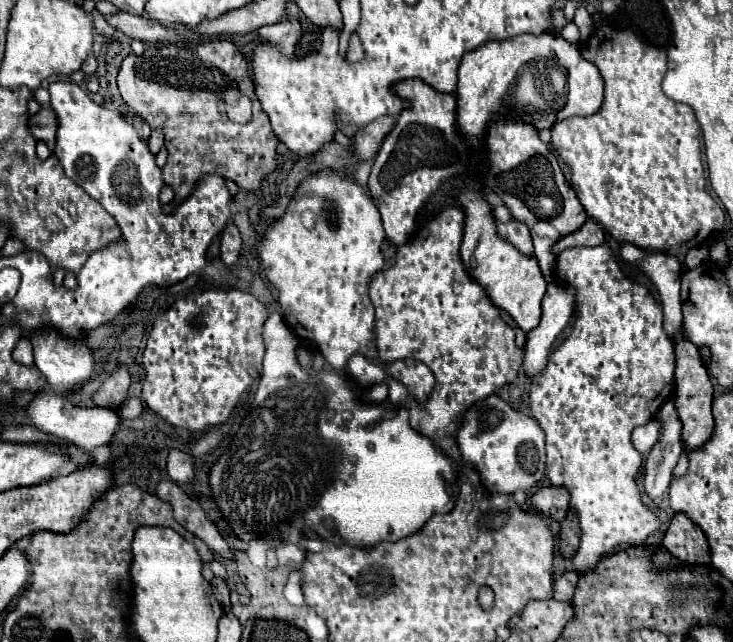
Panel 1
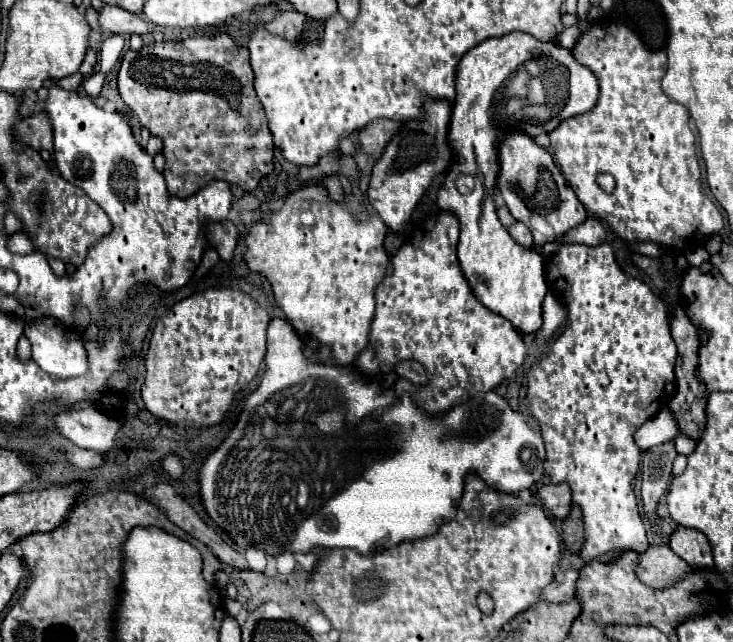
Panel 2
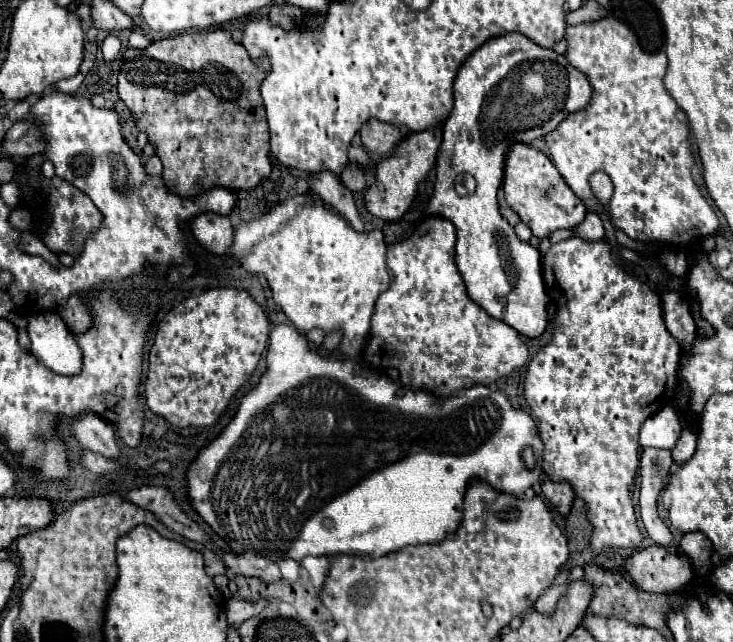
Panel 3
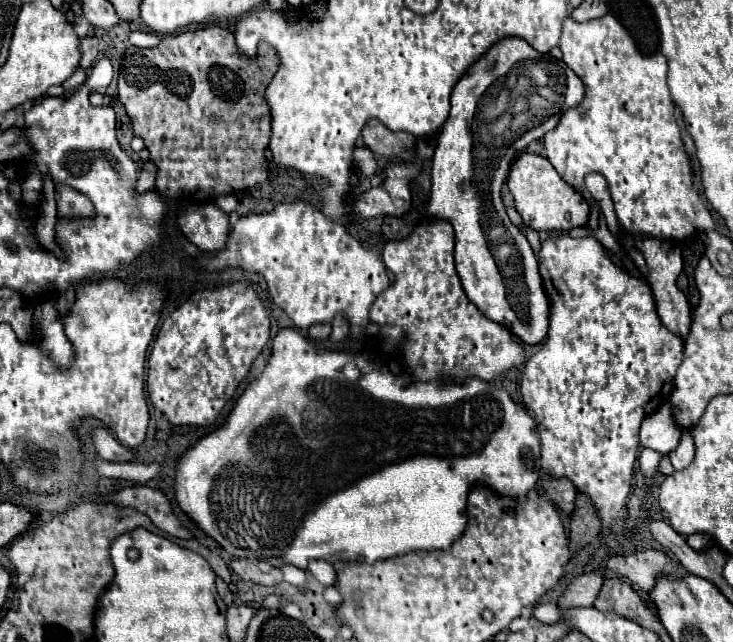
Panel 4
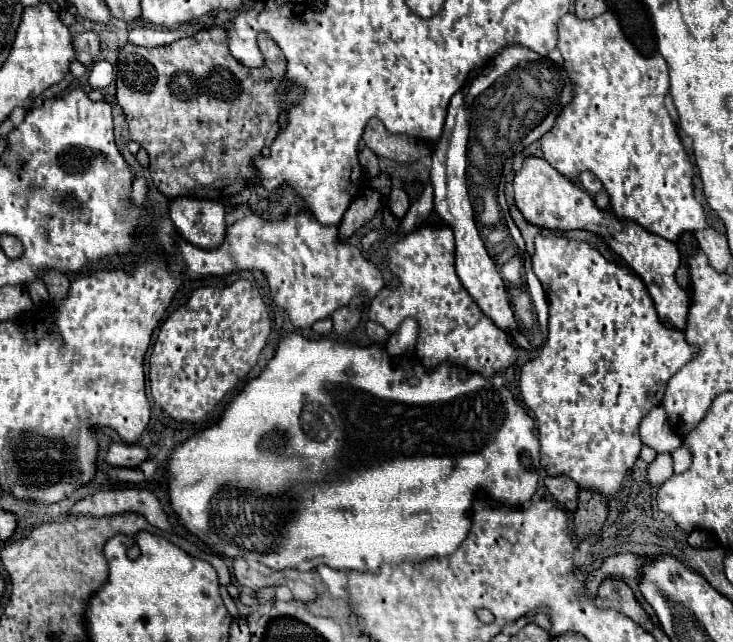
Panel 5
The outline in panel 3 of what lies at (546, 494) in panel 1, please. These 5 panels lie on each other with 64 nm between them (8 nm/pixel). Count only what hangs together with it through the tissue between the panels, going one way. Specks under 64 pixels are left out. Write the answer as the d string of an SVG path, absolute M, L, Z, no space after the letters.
M544 482L542 494L558 510L558 514L566 516L570 512L572 502L574 502L574 490L568 482Z

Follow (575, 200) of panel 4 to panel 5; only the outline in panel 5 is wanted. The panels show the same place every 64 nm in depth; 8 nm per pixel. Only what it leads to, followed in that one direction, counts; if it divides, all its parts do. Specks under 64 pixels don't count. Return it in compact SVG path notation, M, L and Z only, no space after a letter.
M530 156L524 160L520 172L514 176L514 200L516 208L530 224L548 230L588 230L598 234L646 282L660 320L676 330L686 328L690 299L687 292L674 280L674 274L680 266L680 254L674 242L644 232L644 228L640 228L636 222L622 218L618 220L614 212L608 214L606 210L600 210L586 190L554 170L544 158Z

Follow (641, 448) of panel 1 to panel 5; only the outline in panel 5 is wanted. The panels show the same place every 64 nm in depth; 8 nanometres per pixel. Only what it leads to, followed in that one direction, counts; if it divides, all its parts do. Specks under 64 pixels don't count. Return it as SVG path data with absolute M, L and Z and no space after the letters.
M660 406L652 408L652 412L642 420L640 436L642 442L654 448L656 452L674 452L682 444L682 438L676 436L676 432L670 428L664 416L664 408Z

